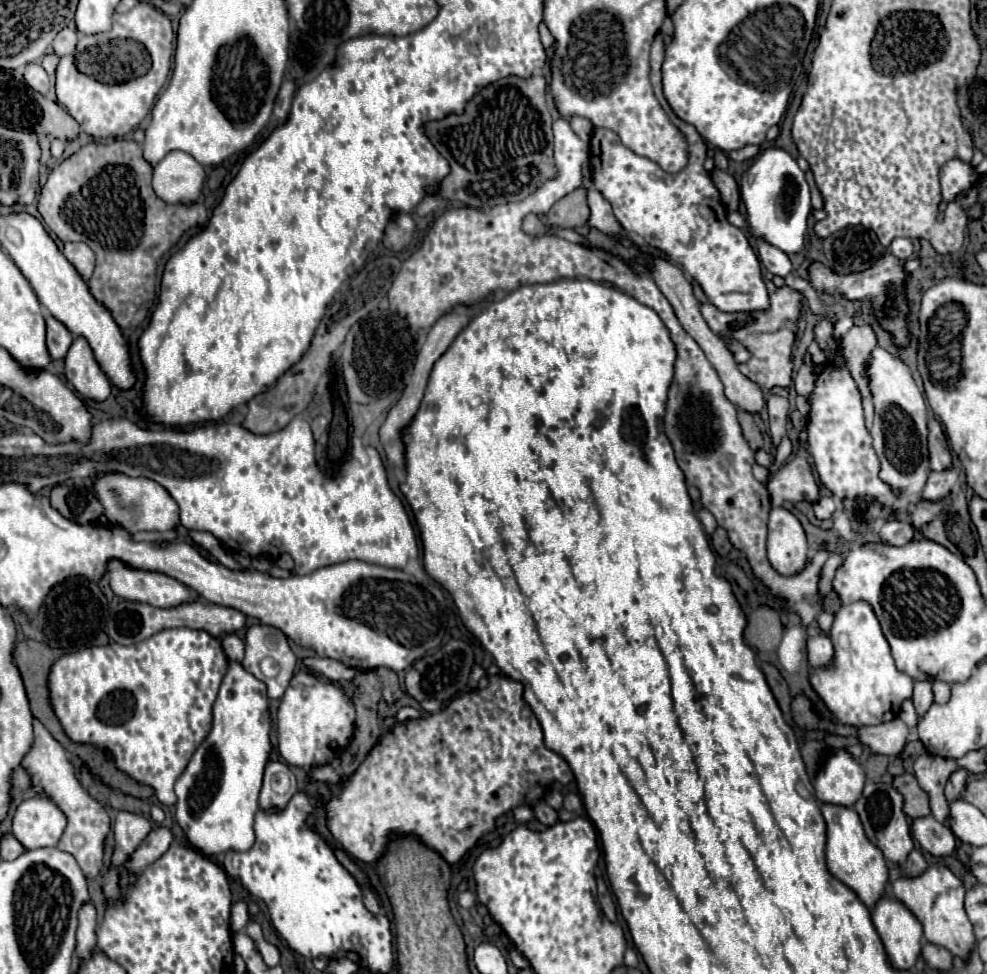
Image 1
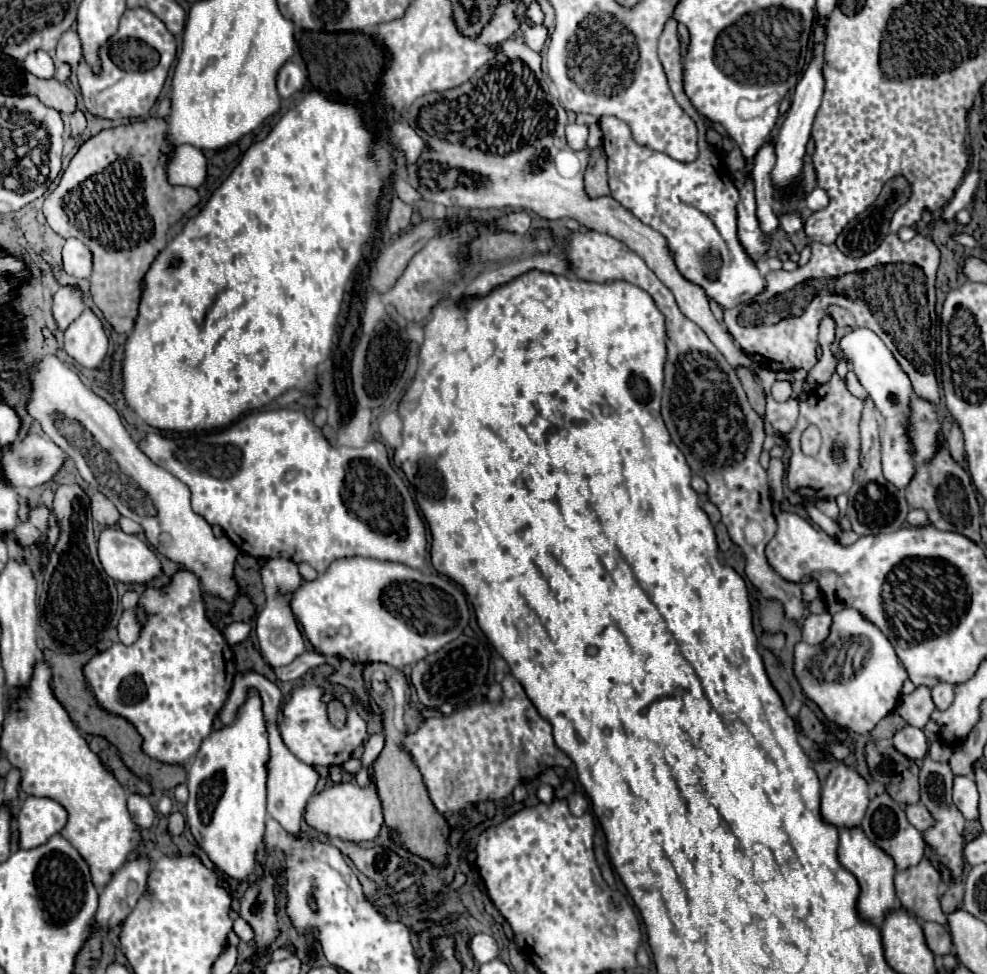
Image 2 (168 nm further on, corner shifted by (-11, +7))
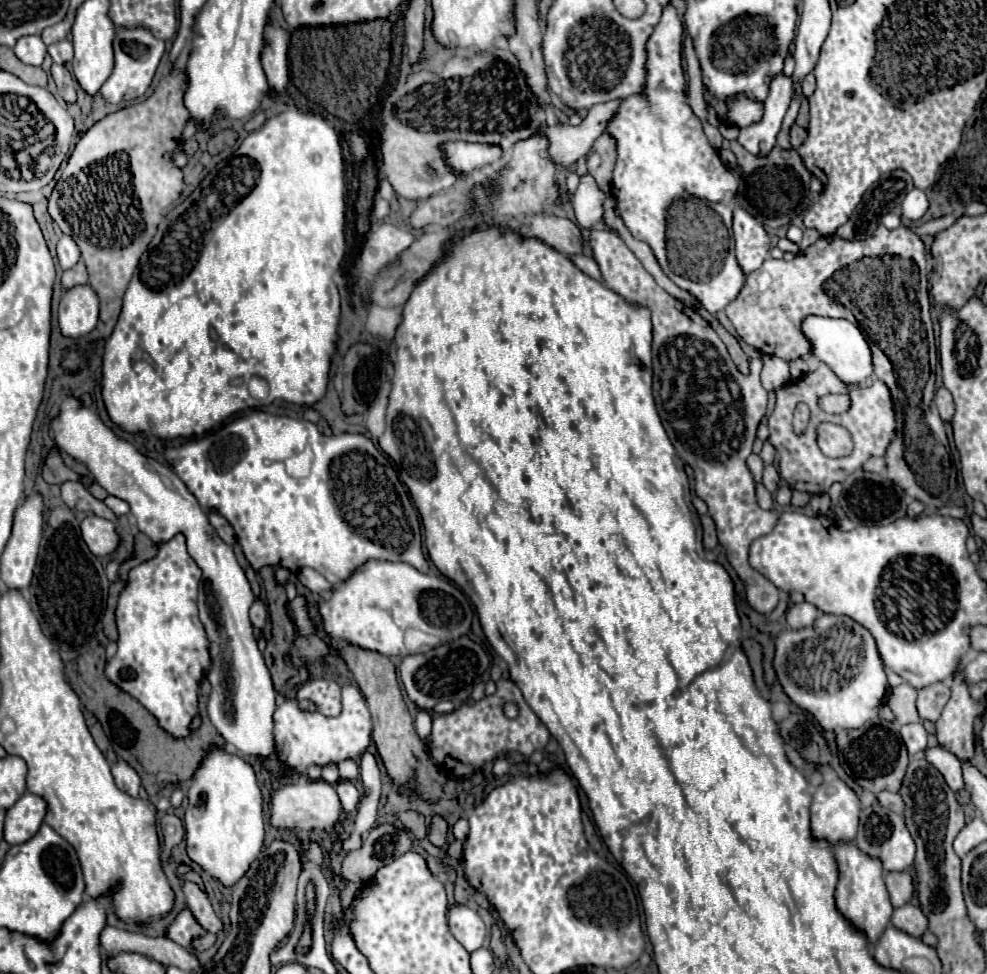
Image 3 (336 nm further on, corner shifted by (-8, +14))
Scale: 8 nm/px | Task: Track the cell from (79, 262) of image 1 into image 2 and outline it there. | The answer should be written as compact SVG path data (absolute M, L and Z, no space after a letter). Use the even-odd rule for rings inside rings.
M66 239L62 247L62 261L64 261L64 271L68 275L88 279L92 273L92 253L78 239Z

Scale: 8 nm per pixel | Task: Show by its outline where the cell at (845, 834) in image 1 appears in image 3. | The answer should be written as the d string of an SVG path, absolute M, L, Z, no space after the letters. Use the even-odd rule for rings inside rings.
M853 840L833 844L833 852L839 862L839 884L835 892L837 908L853 926L863 930L869 944L873 944L889 926L893 914L889 892L883 880L883 864L879 858L873 858L863 850L859 850L859 846Z

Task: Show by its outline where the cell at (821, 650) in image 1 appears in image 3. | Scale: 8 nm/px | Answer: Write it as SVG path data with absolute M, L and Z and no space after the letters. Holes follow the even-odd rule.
M803 602L803 604L793 604L787 612L787 624L793 628L793 630L801 630L801 628L809 628L817 616L819 616L819 608L809 604L809 602Z

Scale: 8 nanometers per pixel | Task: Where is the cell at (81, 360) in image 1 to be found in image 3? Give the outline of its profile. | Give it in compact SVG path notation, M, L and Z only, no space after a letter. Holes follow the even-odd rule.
M75 286L59 304L59 328L67 338L87 336L99 320L99 300L93 288Z

